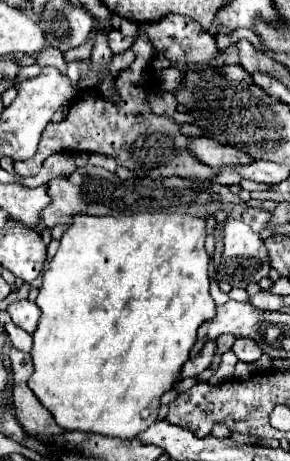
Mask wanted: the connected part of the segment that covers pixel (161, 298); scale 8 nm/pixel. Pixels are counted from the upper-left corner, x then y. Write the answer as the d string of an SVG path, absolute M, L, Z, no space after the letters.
M142 212L132 216L74 216L72 224L66 228L66 232L60 238L60 248L56 256L50 260L48 270L42 276L42 286L36 298L38 308L42 310L38 328L34 332L34 344L32 344L32 360L34 360L34 374L30 376L30 390L38 396L38 400L52 412L58 426L64 430L80 430L80 432L98 432L104 436L116 436L116 438L134 438L136 434L148 430L152 422L156 422L158 408L160 408L160 396L168 392L178 380L178 372L182 364L188 360L190 348L196 342L196 330L206 320L214 318L214 300L208 292L210 288L210 276L208 276L208 254L204 248L206 240L206 220L188 216L188 214L168 214L168 212Z

